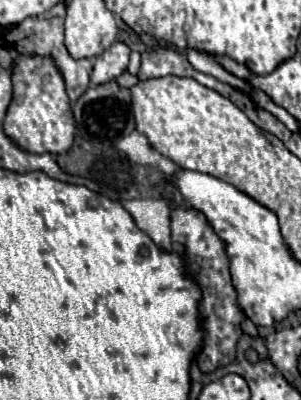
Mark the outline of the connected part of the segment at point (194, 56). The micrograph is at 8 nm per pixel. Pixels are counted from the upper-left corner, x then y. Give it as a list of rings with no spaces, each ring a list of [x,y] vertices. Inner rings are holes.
[[[187,48],[185,50],[185,54],[187,54],[187,58],[189,58],[189,62],[193,64],[193,68],[197,68],[199,72],[205,72],[205,74],[211,74],[211,76],[215,76],[217,80],[221,80],[221,82],[227,82],[227,84],[231,84],[233,88],[237,88],[237,90],[243,90],[243,92],[251,92],[251,88],[241,80],[241,78],[237,78],[237,76],[233,76],[233,74],[229,74],[227,70],[223,70],[209,54],[205,54],[205,52],[199,52],[199,50],[195,50],[195,48]]]

